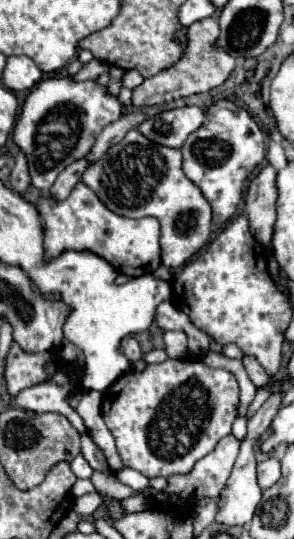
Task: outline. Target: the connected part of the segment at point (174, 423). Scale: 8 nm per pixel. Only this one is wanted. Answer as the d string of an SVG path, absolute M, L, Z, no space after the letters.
M199 356L167 358L161 364L149 364L141 374L129 372L119 378L103 396L103 420L109 432L115 436L117 452L125 466L139 470L147 478L167 478L173 474L191 472L197 460L209 454L223 436L231 434L237 396L239 386L229 370L209 368Z

